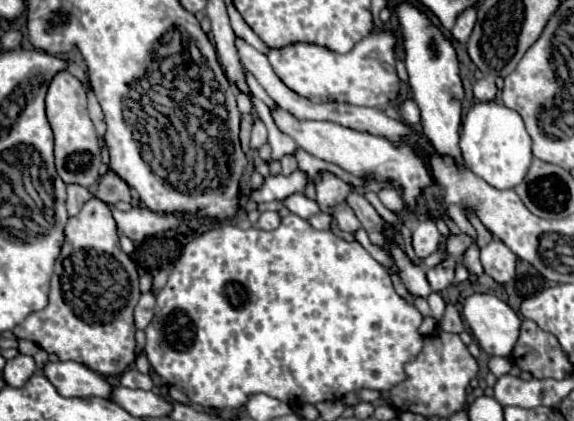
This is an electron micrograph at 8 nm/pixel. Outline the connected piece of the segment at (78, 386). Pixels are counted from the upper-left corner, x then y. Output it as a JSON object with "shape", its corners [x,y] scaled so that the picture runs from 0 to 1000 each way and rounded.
{"shape":[[[84,857],[73,886],[111,943],[192,943],[195,933],[188,905],[132,857]]]}

